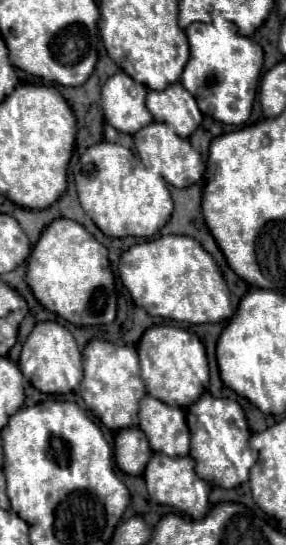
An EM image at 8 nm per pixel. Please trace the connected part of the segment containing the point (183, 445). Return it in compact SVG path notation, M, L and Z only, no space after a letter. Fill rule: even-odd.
M145 396L139 404L139 428L147 434L151 448L171 458L189 454L189 428L181 408Z

